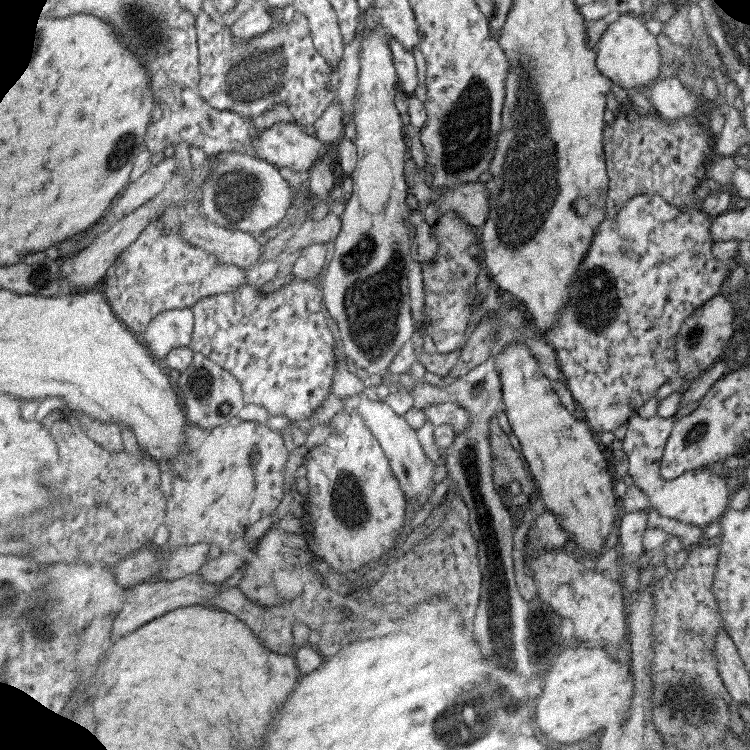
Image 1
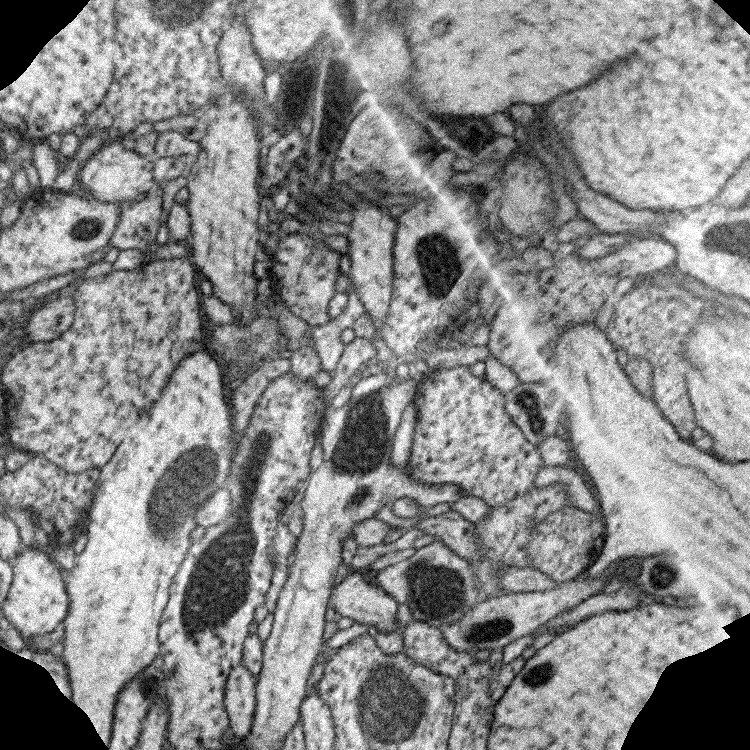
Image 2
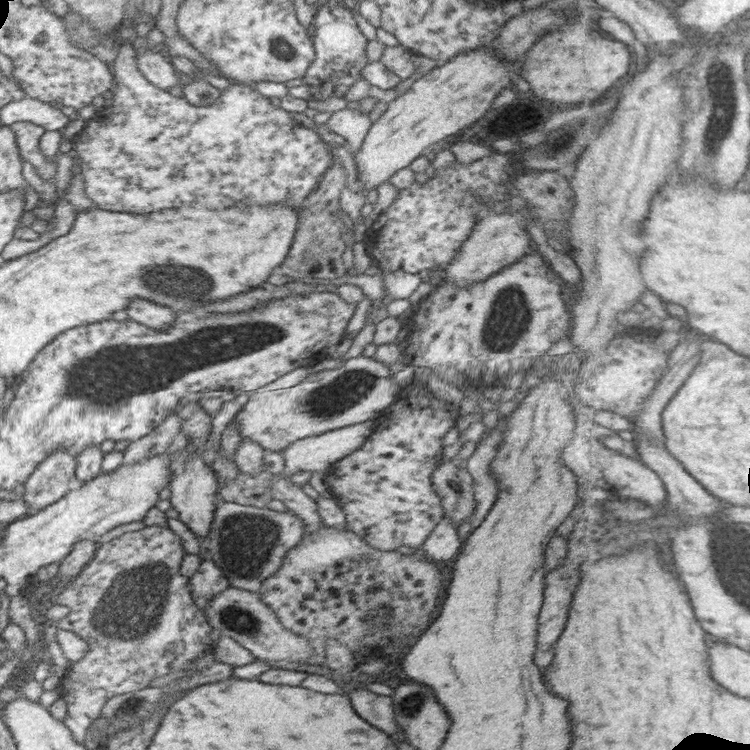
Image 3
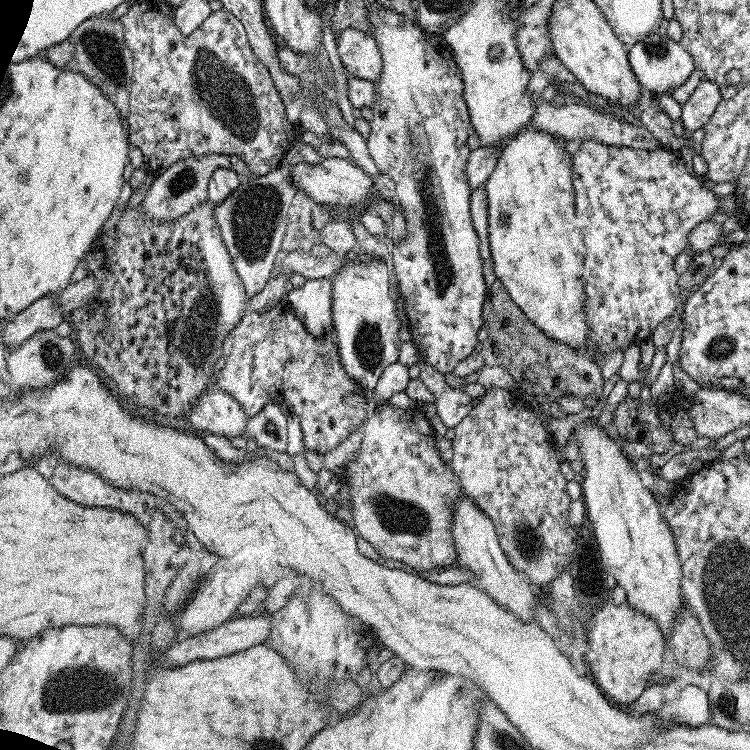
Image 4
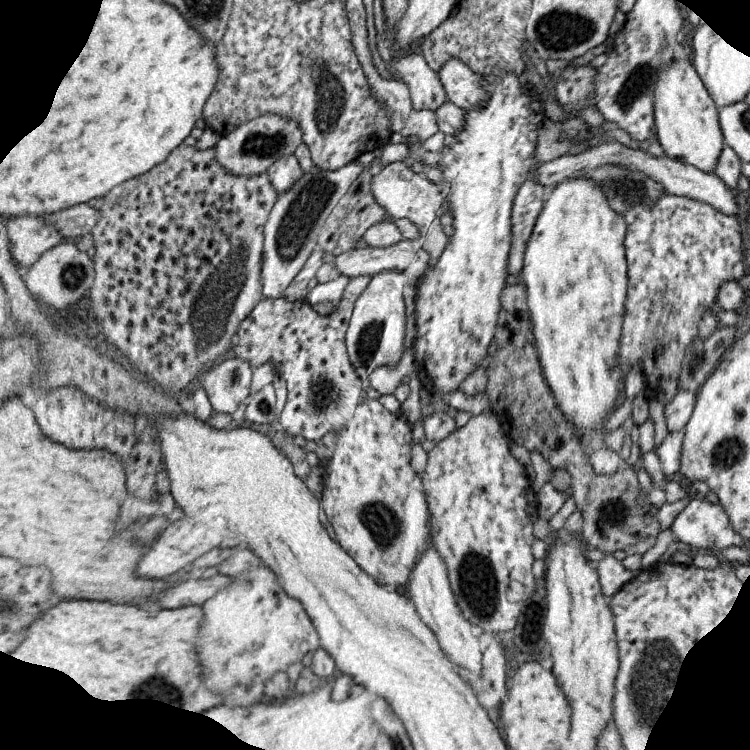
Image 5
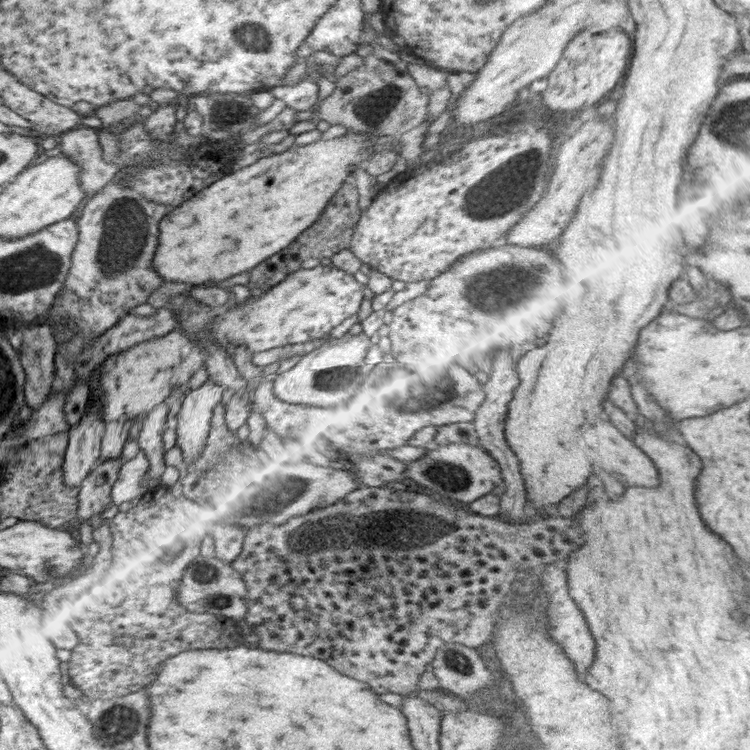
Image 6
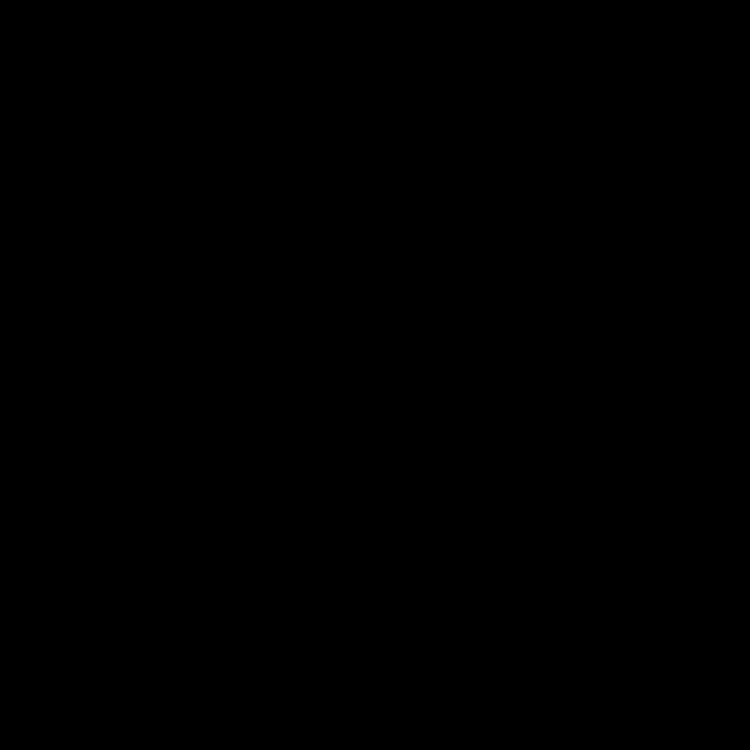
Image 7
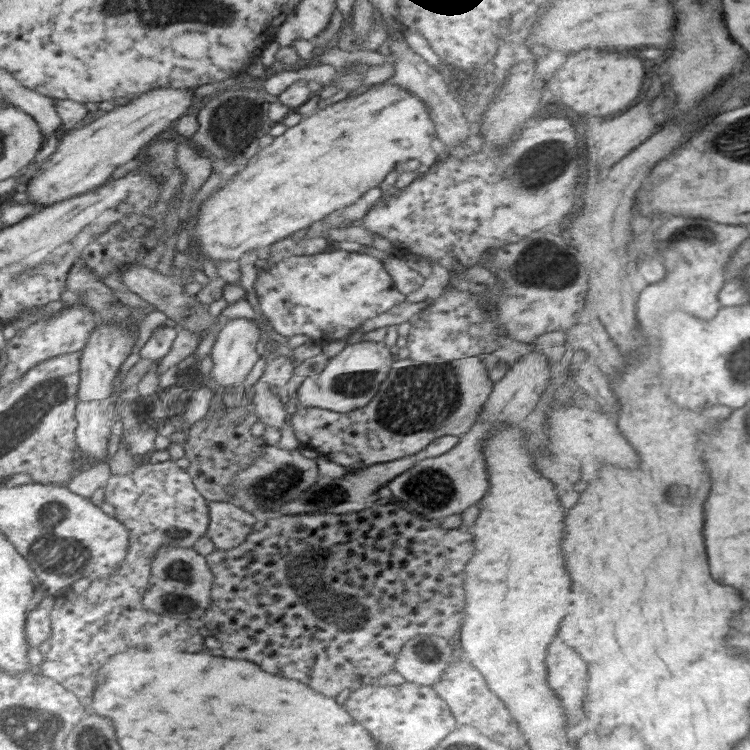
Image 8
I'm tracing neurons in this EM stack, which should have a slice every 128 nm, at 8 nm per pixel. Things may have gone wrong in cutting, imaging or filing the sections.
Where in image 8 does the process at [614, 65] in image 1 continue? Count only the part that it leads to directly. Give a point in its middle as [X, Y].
[85, 158]

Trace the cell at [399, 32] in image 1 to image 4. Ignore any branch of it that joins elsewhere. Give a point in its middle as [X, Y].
[360, 55]

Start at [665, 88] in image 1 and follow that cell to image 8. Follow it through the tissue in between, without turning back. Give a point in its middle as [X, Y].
[3, 147]

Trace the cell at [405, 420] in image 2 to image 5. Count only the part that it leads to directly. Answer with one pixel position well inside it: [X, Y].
[326, 296]

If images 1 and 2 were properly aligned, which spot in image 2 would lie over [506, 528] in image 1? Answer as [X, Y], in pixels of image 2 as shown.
[302, 195]

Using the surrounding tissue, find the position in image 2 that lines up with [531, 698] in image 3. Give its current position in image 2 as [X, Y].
[726, 481]

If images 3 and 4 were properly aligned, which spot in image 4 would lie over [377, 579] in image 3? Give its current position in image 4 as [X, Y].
[177, 338]

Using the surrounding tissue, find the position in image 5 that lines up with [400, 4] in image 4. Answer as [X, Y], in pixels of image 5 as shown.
[502, 32]

